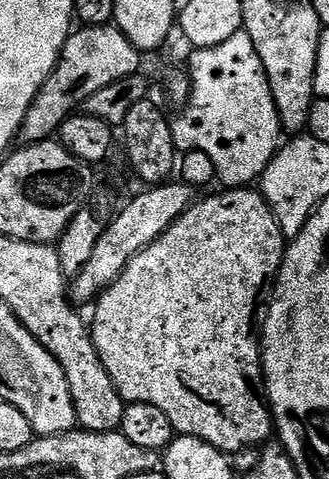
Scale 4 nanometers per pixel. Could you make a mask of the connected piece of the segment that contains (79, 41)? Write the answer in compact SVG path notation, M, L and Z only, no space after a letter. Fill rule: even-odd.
M115 24L77 28L64 45L56 69L48 76L34 103L26 111L23 140L35 143L55 138L60 132L61 123L73 116L84 101L94 95L94 91L102 91L102 87L110 87L110 83L118 83L118 79L137 76L141 72L140 60L140 50L130 43L130 39L126 39L126 35L122 35Z

